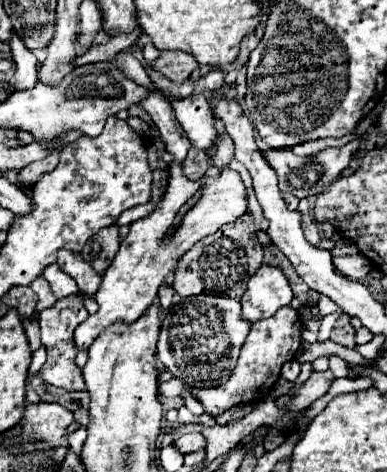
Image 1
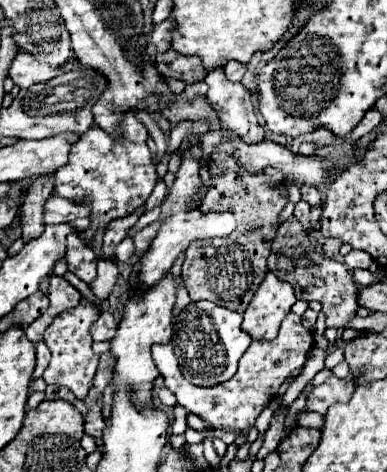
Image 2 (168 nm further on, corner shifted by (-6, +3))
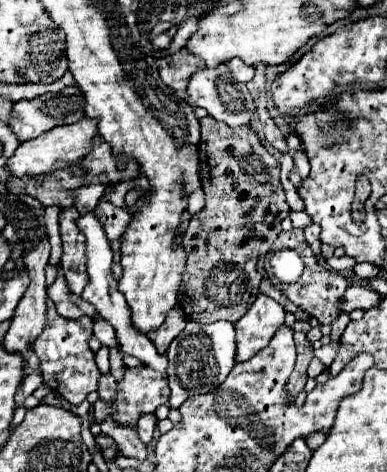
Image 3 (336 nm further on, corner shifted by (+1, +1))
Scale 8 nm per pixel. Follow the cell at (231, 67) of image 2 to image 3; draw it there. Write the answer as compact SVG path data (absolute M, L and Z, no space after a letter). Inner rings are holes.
M233 58L231 62L227 62L231 68L231 74L237 82L249 82L255 76L255 66L249 66L245 62L241 62L239 58Z

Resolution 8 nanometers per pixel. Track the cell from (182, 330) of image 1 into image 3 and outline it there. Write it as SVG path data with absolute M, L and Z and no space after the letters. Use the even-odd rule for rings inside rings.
M187 322L187 328L181 336L167 350L169 358L169 388L171 388L171 408L179 408L189 396L213 392L223 380L229 376L231 368L235 366L235 328L231 322L213 322L213 324L199 324Z

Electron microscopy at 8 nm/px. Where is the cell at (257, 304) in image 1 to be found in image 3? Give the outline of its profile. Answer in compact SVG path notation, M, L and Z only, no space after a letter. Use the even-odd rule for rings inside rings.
M259 294L247 314L235 322L237 332L237 352L235 362L247 362L263 350L279 326L285 322L285 310L273 298Z

